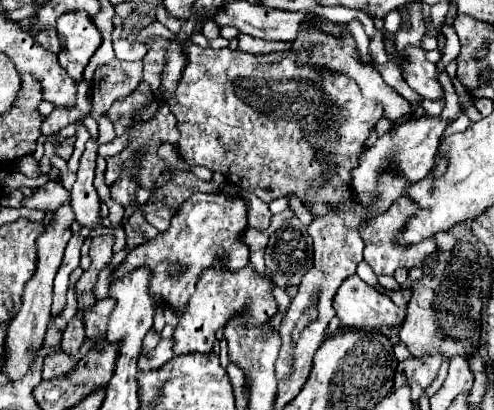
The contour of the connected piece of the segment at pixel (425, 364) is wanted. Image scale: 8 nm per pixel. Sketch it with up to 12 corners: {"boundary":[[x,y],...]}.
{"boundary":[[439,356],[399,362],[395,386],[413,382],[427,390],[441,366]]}

